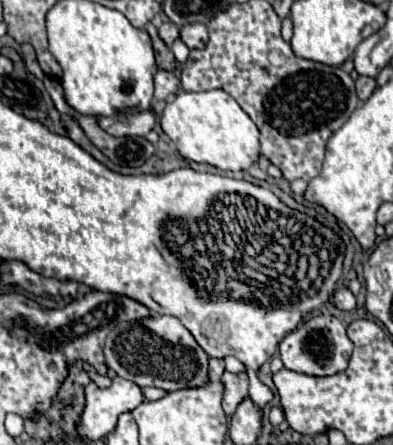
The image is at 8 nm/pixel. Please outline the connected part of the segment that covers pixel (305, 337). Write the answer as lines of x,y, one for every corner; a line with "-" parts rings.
330,314
306,316
306,320
302,320
298,328
286,334
284,340
280,342
280,356
282,356
284,368
300,374
308,374
308,376
334,376
346,370
352,350
354,350
354,344
346,334
346,326
336,316
330,316

